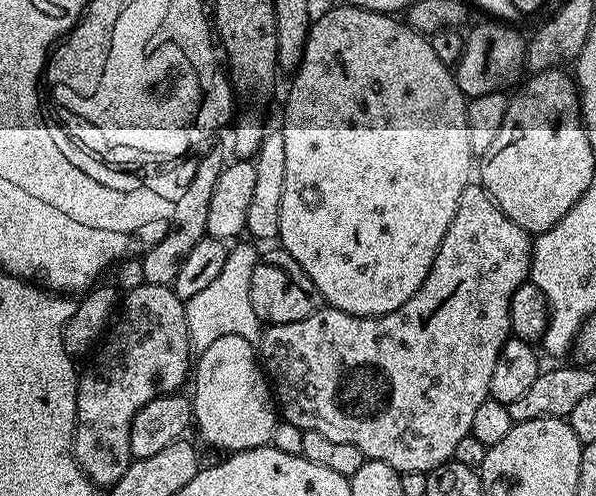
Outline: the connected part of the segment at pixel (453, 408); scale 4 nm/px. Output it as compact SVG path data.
M469 183L462 191L462 199L458 199L458 211L454 211L454 219L450 219L450 227L446 231L446 235L442 239L442 243L438 247L438 255L434 259L434 263L428 272L428 278L422 283L422 287L418 287L418 291L414 291L414 295L410 299L406 299L406 303L402 303L402 307L398 307L394 311L390 311L381 317L355 317L346 311L338 311L331 307L321 307L312 313L306 319L298 319L294 323L282 323L281 325L267 326L261 332L258 342L258 357L262 362L262 368L270 382L270 388L274 394L274 400L278 406L278 413L284 421L294 423L297 431L318 431L318 435L326 435L326 439L334 439L334 443L350 443L354 447L358 447L358 451L362 451L362 455L369 461L381 461L390 467L394 467L397 473L402 474L406 471L422 471L429 473L434 467L438 467L442 463L453 460L454 447L458 447L461 439L466 439L472 431L474 423L474 415L478 411L478 407L482 407L482 403L489 400L488 388L490 387L490 375L494 375L494 363L498 363L498 355L502 351L502 347L509 339L512 328L510 327L510 299L514 295L514 291L518 286L526 280L529 280L532 272L532 242L533 238L522 227L518 227L518 223L514 223L511 219L492 202L492 197L484 186L479 183Z

